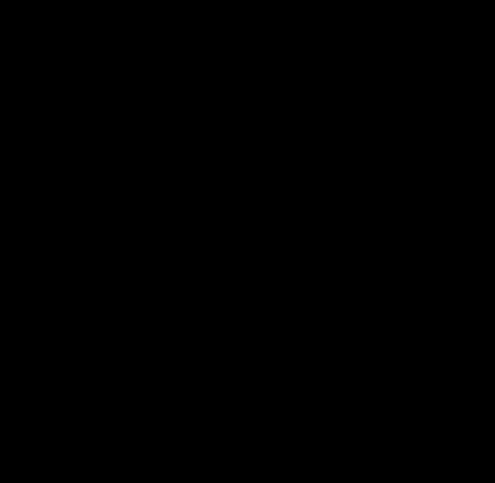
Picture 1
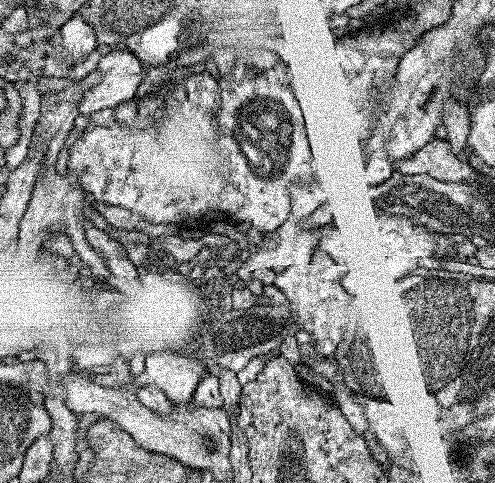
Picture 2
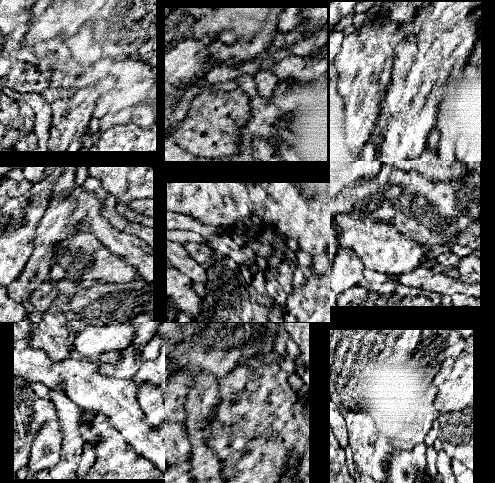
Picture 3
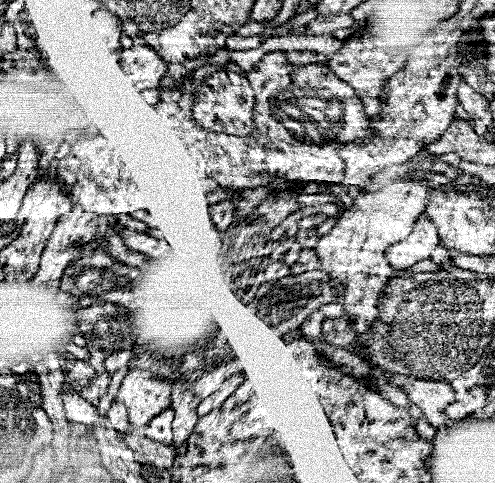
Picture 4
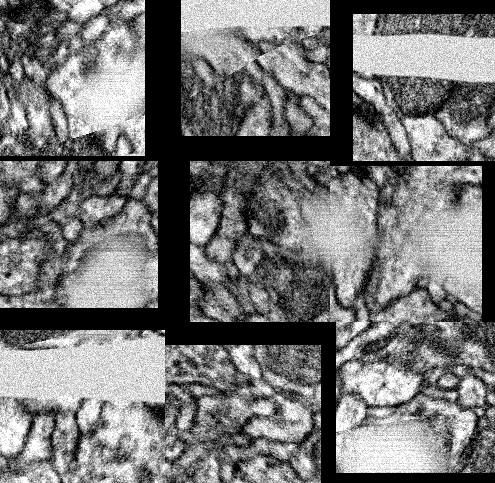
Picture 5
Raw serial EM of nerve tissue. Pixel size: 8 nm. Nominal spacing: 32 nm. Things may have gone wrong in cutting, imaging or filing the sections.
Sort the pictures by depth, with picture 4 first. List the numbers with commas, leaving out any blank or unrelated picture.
4, 2, 3, 5

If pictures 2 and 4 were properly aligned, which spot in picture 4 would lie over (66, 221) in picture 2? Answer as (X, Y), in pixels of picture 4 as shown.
(101, 231)

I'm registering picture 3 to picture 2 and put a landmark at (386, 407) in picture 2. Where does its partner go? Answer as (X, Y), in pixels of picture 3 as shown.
(358, 418)

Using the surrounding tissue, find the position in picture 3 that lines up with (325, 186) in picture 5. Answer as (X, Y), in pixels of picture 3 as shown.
(137, 222)

